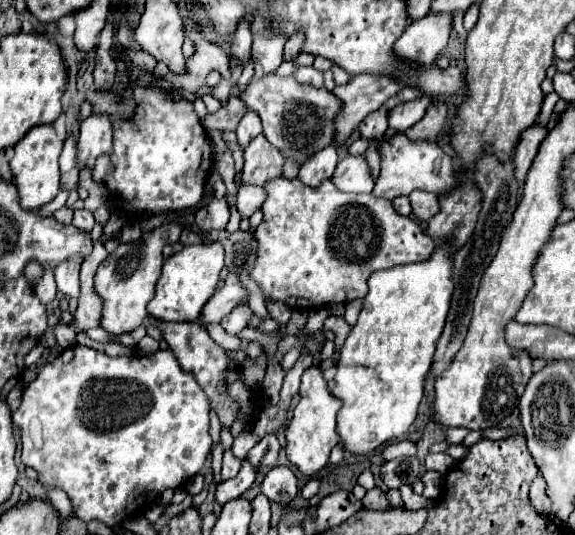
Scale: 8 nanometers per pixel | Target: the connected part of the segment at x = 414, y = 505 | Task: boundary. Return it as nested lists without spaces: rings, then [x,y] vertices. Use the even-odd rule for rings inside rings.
[[[400,487],[400,495],[402,495],[402,501],[406,505],[406,509],[422,509],[422,507],[428,507],[428,505],[434,505],[438,499],[426,499],[424,495],[416,495],[412,491],[412,487]]]

